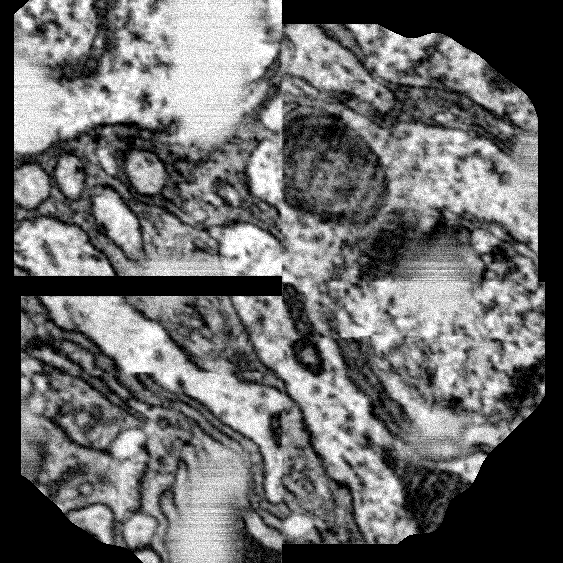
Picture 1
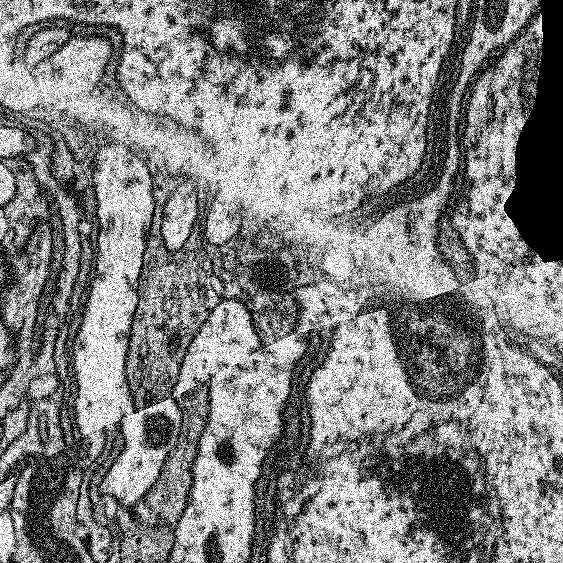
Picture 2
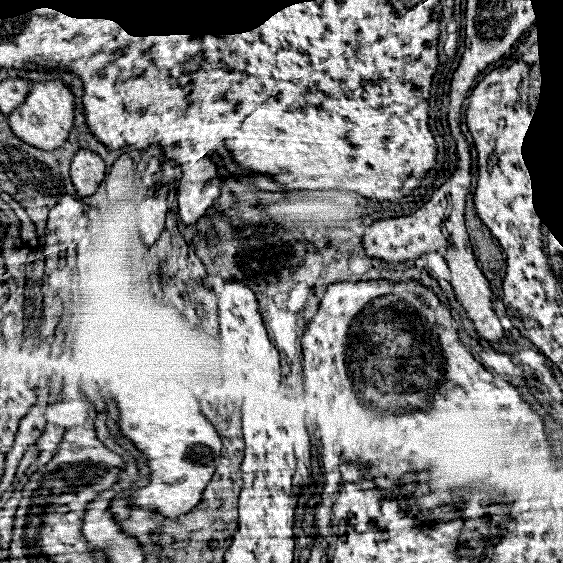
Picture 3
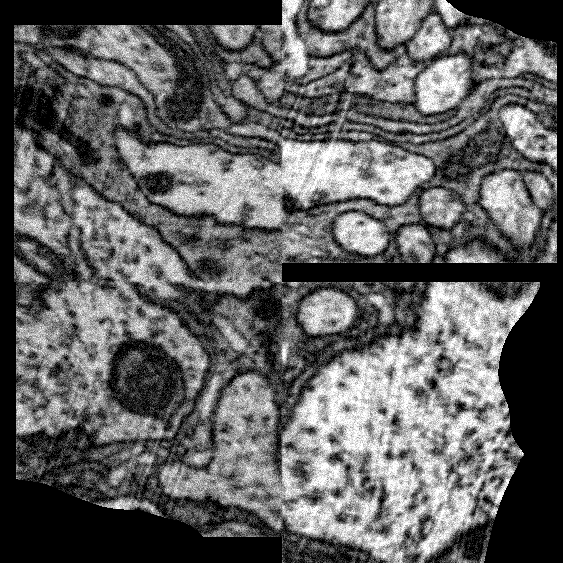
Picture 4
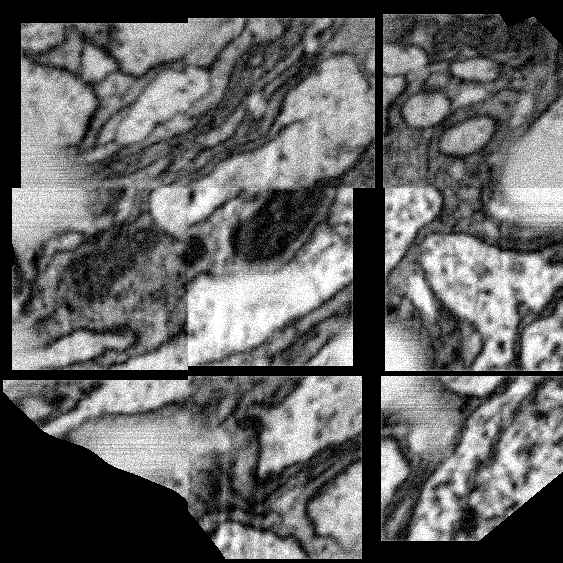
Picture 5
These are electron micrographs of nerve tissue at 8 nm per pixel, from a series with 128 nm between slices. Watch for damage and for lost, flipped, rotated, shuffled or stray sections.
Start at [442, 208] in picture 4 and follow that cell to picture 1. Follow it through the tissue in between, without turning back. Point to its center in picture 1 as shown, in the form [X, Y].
[28, 185]

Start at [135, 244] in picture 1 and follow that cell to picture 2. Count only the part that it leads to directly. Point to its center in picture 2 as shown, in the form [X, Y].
[180, 216]

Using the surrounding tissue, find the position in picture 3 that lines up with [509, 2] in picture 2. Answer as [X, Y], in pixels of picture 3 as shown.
[507, 18]

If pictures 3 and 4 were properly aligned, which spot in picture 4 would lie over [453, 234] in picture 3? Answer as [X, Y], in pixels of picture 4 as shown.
[224, 490]

